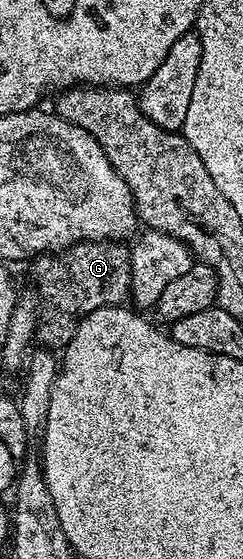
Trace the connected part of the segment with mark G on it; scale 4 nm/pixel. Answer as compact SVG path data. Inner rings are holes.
M117 240L78 242L68 250L62 250L56 256L42 257L38 262L41 263L37 266L37 278L45 287L39 297L37 338L45 341L42 343L49 348L65 347L85 315L104 306L122 305L133 288L131 250Z

